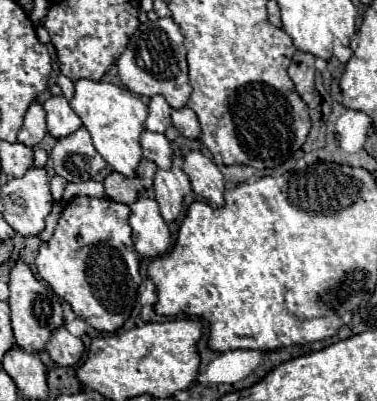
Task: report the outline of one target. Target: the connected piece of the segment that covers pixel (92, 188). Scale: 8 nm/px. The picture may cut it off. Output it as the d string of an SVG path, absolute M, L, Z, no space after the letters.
M87 180L81 184L67 184L65 192L63 192L63 200L69 200L73 196L91 196L91 198L99 196L99 198L103 198L105 190L103 190L103 184L95 182L95 180Z

